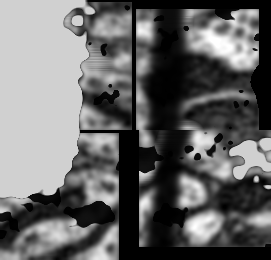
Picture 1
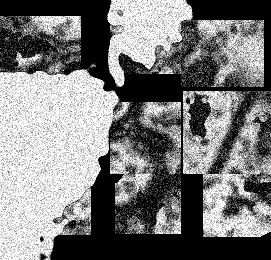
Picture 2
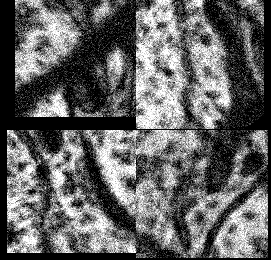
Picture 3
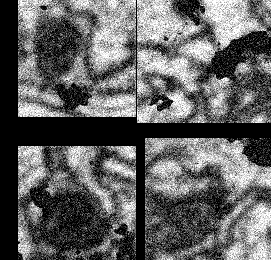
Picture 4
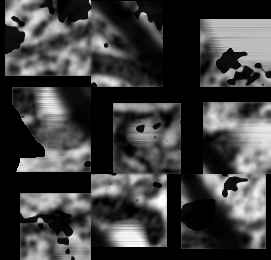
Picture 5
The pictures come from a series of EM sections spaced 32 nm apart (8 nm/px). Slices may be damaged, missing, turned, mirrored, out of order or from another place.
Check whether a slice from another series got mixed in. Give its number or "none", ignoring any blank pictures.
4

